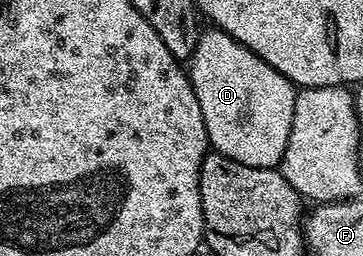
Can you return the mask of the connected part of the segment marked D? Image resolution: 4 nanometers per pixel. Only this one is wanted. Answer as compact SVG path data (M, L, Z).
M207 30L199 32L186 70L198 97L198 109L202 109L211 150L242 165L279 168L286 141L290 141L296 84L226 32Z

